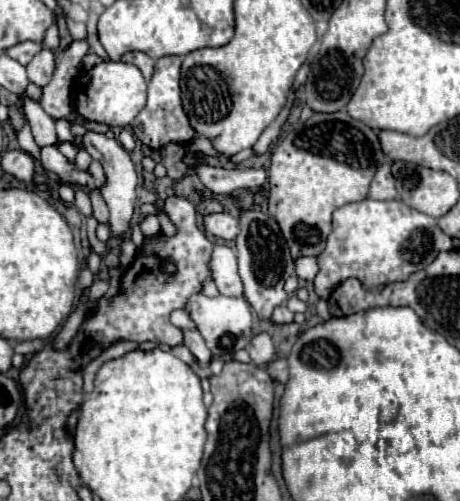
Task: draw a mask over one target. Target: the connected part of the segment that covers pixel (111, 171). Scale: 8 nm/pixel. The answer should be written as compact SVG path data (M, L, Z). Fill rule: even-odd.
M85 133L83 137L83 145L87 149L87 153L91 157L95 157L97 161L101 161L103 169L105 169L105 185L101 187L101 193L103 193L103 199L111 211L111 219L109 219L109 227L111 227L111 235L117 237L117 239L123 239L129 229L131 229L131 219L133 219L133 213L135 213L135 205L137 205L137 183L139 183L139 177L137 177L137 171L131 163L131 157L129 153L121 147L121 143L117 139L107 139L105 135L101 133Z

